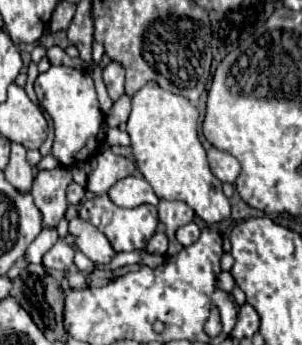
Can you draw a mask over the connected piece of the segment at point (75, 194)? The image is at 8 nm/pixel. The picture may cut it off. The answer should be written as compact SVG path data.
M71 181L69 187L67 187L67 201L69 201L71 205L79 205L83 197L85 197L85 187L81 187L81 185L77 185L75 181Z

